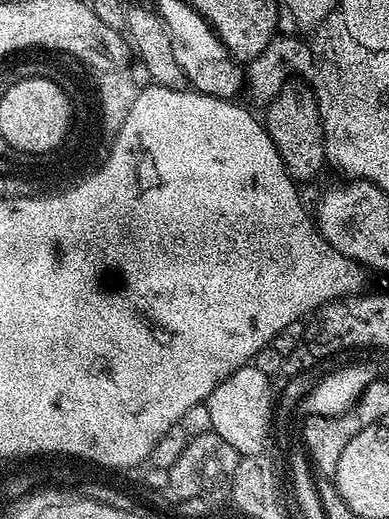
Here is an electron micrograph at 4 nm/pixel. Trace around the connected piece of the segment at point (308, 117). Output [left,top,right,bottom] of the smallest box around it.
[263,79,327,182]

